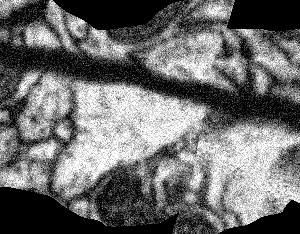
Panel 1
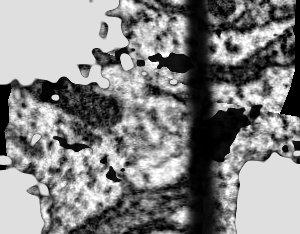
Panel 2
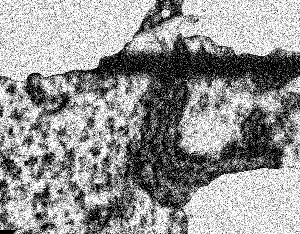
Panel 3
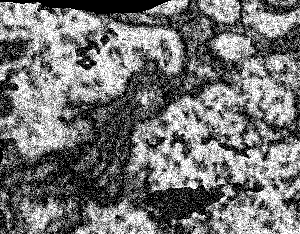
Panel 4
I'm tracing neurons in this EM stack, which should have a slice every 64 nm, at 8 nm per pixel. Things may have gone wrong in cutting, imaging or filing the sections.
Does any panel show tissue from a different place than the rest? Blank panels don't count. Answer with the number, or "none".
1

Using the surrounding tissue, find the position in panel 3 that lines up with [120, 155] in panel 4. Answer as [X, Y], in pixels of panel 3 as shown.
[157, 140]

